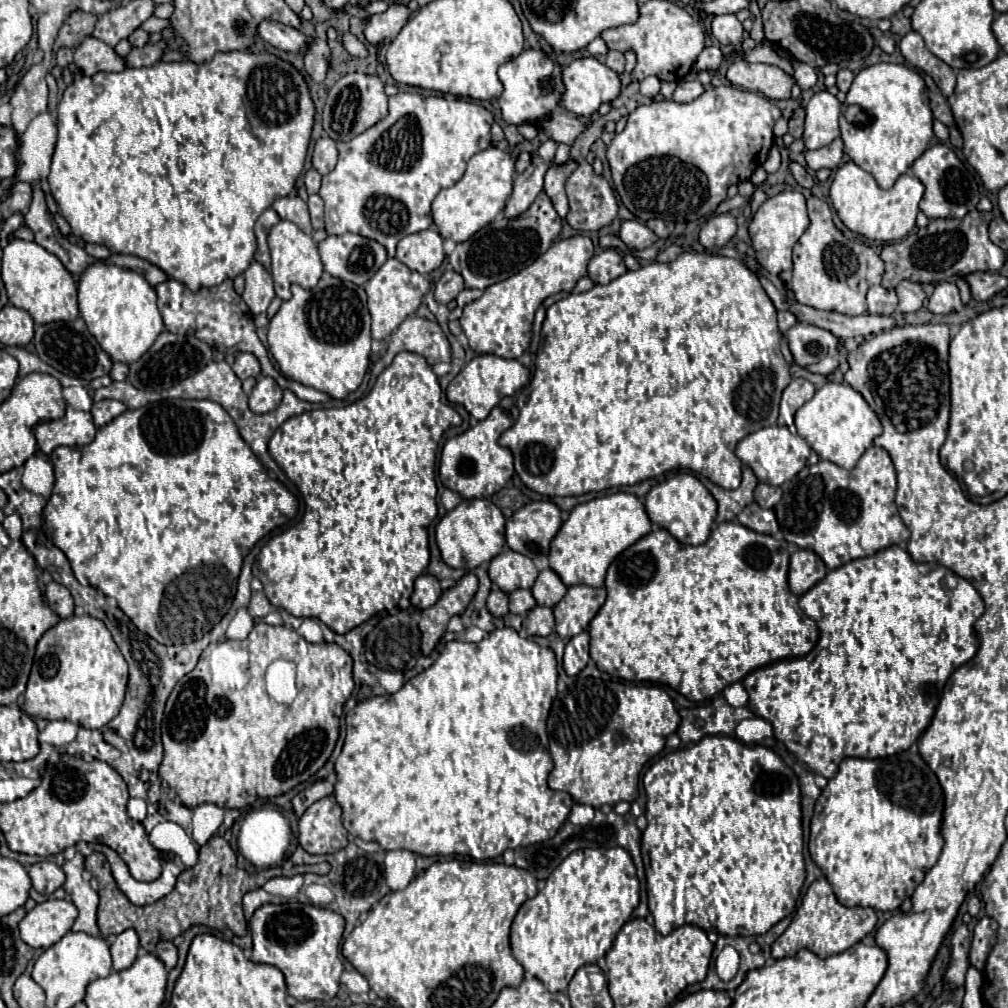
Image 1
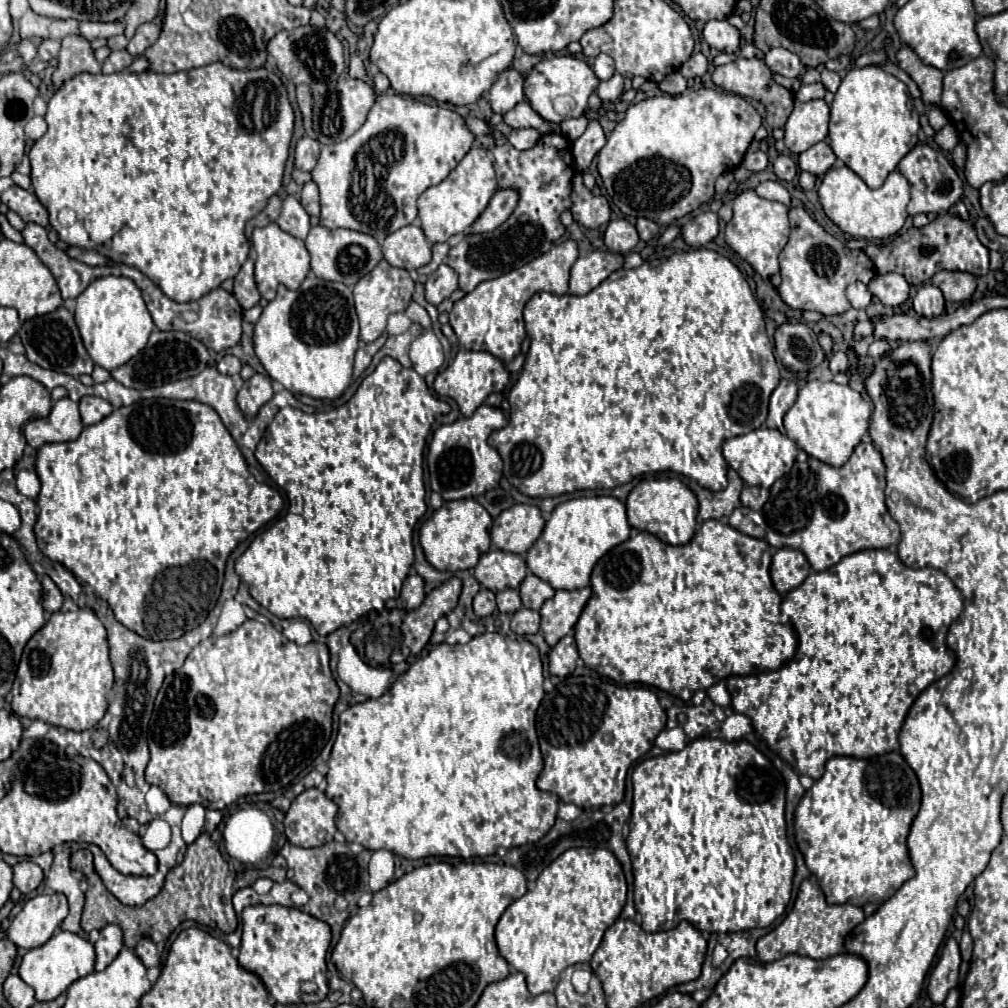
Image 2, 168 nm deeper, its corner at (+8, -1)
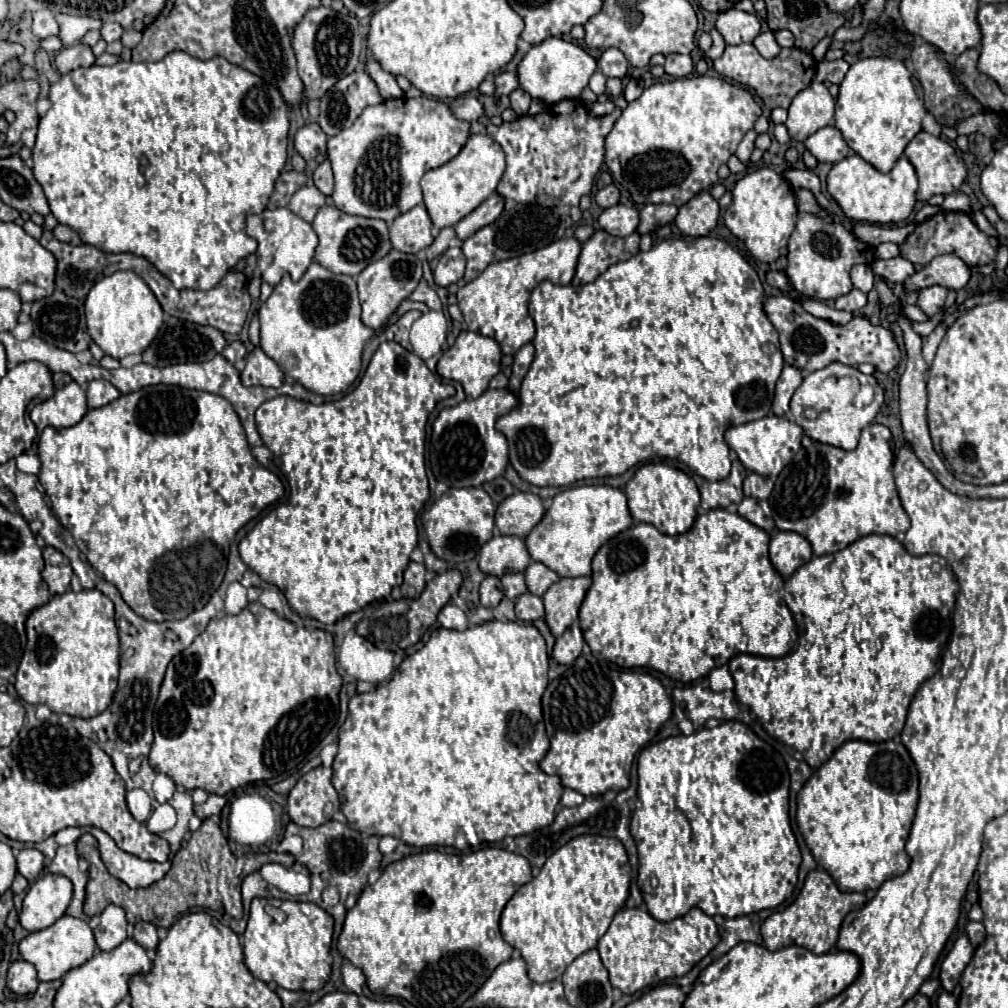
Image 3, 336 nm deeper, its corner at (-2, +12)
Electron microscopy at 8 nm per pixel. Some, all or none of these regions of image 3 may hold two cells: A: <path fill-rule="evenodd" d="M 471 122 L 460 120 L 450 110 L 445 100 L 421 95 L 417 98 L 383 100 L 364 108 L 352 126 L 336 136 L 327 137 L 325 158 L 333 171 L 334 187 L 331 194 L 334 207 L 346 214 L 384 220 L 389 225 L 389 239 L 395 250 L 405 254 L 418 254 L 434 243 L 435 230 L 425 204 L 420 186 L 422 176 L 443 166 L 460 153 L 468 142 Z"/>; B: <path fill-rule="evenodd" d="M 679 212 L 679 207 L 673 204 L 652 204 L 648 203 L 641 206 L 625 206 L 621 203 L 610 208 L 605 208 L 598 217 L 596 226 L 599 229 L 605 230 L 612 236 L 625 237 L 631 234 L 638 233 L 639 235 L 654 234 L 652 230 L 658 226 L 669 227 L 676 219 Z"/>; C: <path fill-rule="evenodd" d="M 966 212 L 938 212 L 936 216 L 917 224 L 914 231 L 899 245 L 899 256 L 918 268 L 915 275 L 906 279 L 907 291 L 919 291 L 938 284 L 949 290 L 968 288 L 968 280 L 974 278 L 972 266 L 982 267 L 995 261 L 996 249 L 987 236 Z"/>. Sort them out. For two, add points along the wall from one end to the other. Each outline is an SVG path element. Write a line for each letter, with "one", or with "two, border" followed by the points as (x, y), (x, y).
A: two, border (422, 203), (418, 203), (401, 213), (390, 225)
B: two, border (638, 206), (639, 223), (636, 228), (637, 232)
C: two, border (971, 266), (957, 255), (943, 253), (936, 255), (924, 266), (918, 268)

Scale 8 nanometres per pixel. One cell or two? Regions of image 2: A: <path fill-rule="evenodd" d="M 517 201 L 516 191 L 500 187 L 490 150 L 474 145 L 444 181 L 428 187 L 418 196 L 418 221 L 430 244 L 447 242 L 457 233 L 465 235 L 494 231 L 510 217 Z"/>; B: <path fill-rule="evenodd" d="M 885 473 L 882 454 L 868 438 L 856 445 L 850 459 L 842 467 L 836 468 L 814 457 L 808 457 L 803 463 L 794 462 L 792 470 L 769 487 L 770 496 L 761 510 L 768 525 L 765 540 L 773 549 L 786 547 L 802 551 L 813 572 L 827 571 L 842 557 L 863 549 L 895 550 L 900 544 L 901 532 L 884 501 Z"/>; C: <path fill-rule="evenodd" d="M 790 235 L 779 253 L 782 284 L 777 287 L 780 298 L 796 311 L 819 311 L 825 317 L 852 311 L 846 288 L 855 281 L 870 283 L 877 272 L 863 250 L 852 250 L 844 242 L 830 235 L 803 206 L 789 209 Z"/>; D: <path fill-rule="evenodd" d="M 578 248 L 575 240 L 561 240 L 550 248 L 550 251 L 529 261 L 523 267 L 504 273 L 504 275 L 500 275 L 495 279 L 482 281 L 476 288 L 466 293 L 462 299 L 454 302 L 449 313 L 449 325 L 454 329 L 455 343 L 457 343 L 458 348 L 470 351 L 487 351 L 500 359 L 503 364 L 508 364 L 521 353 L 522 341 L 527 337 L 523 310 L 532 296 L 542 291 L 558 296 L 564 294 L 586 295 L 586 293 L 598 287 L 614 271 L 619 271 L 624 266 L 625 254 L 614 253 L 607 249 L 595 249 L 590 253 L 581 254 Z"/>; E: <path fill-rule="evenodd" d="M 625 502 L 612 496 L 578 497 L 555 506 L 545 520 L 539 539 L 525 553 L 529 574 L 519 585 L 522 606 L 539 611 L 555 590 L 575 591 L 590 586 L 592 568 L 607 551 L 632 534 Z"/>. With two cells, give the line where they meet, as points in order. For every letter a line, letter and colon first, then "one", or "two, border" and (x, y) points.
A: two, border (499, 186), (489, 198), (487, 205), (473, 221), (467, 233)
B: one
C: one
D: two, border (581, 254), (569, 268), (568, 293)
E: two, border (529, 572), (545, 580), (555, 589)

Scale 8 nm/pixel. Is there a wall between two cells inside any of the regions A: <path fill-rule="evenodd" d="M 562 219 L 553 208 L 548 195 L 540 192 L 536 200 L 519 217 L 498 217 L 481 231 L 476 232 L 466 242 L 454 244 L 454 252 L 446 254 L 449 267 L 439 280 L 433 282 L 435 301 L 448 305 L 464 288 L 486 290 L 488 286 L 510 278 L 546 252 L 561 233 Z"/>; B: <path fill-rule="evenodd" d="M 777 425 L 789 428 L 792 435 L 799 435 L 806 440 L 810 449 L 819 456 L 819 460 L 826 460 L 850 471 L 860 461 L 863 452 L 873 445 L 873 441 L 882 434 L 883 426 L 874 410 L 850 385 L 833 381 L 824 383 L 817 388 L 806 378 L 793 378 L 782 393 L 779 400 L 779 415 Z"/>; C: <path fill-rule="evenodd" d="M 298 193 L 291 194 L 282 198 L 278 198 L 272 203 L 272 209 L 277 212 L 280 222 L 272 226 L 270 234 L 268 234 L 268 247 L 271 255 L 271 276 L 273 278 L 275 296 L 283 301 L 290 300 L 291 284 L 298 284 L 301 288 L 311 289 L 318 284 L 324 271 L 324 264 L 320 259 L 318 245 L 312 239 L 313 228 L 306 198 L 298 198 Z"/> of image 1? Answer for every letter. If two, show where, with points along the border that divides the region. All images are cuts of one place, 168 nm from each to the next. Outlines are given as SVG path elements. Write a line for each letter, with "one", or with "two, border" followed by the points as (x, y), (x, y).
A: two, border (448, 268), (452, 268), (462, 278), (465, 287)
B: two, border (818, 388), (793, 415), (796, 433)
C: two, border (280, 219), (292, 221), (303, 231), (311, 235)

